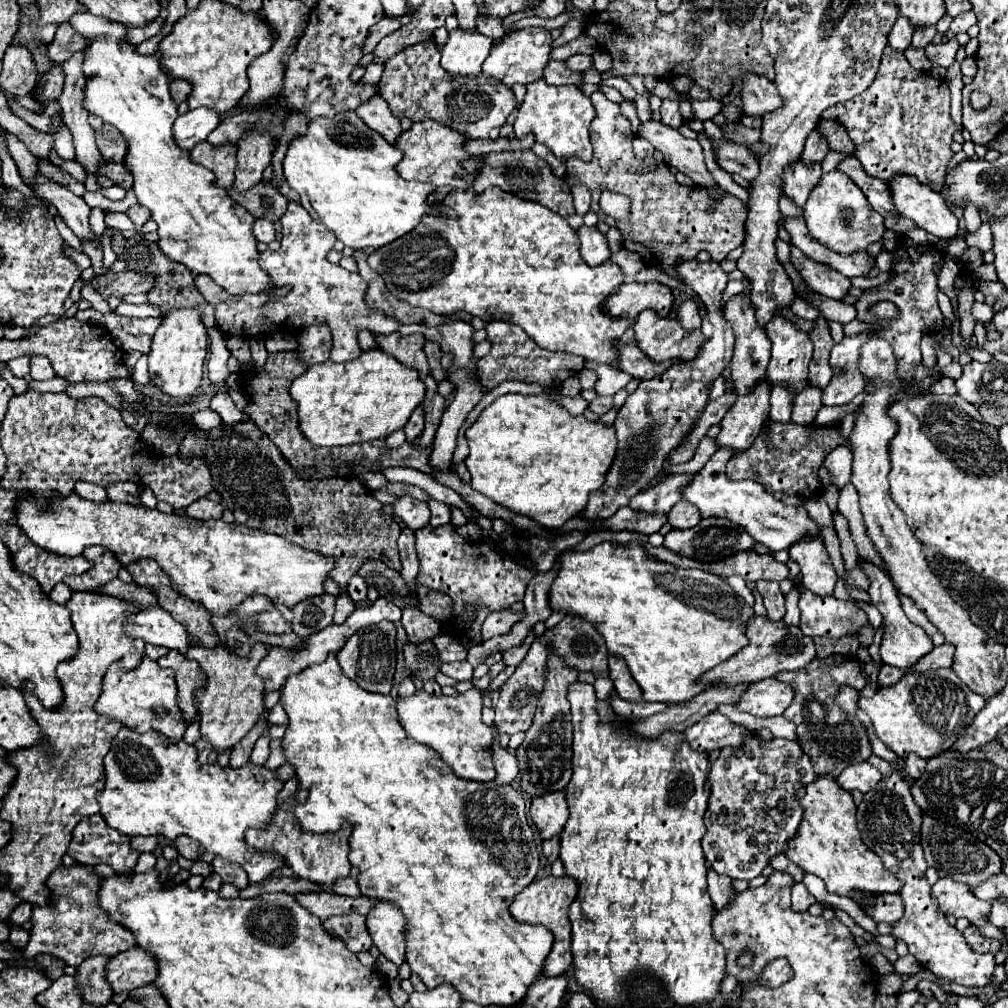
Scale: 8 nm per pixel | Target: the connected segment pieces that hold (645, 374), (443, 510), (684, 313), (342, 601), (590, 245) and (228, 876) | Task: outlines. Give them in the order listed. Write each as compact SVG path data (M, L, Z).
M633 329L625 331L625 337L615 341L615 349L619 353L619 363L621 369L627 371L629 375L637 377L637 379L651 379L659 373L663 373L667 367L671 367L673 363L679 363L681 359L667 359L661 363L651 361L635 343L635 333Z
M431 499L429 507L431 507L431 527L439 527L439 525L445 525L451 521L451 507L449 505Z
M687 299L681 305L681 309L679 309L679 321L687 329L699 329L701 317L699 317L699 307L697 307L697 303L693 299Z
M341 595L337 597L337 605L335 605L335 615L333 615L333 623L343 623L351 613L355 611L355 605L351 601L349 595Z
M579 227L579 239L581 239L581 255L587 265L595 267L601 265L611 257L607 235L601 233L597 227Z
M215 857L213 859L213 871L223 879L223 883L231 883L239 889L245 889L247 887L247 875L243 873L243 869L239 869L239 865L231 863L231 861L225 861L221 857Z

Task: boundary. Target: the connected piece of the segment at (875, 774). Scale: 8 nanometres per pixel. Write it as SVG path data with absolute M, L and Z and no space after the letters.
M857 763L857 765L849 765L847 769L843 769L843 773L837 777L839 787L843 787L845 791L861 791L867 793L871 791L879 781L883 779L883 775L879 773L877 767L873 767L871 763Z

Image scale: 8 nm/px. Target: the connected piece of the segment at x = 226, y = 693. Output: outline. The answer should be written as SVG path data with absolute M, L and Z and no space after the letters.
M255 643L247 657L239 657L231 653L223 645L207 647L189 647L187 657L195 659L199 667L207 673L207 685L195 693L197 711L201 715L201 735L211 741L217 751L225 751L239 743L245 733L255 725L255 721L265 711L263 705L263 677L255 673L259 661L267 655L269 647L265 643Z

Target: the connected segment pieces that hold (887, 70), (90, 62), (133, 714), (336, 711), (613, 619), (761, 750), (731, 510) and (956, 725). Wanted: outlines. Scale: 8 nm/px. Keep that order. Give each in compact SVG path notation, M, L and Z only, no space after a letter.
M889 45L883 49L883 59L871 87L851 101L833 105L823 113L823 119L833 119L847 127L857 145L855 157L871 177L891 181L895 175L913 175L937 193L945 185L945 167L953 157L951 137L963 129L949 115L947 81L913 69L903 53Z
M87 11L75 13L71 17L71 27L75 27L75 31L83 33L89 39L89 47L83 51L83 71L87 77L85 107L91 115L101 117L103 123L115 125L127 139L129 153L125 157L125 167L133 173L133 189L137 201L151 211L151 219L159 225L159 249L173 261L183 263L193 275L209 275L229 295L267 291L271 287L271 281L257 261L259 251L257 239L253 235L255 219L251 217L251 213L247 213L247 209L235 205L227 191L215 185L215 175L203 165L193 163L189 151L181 149L173 139L173 123L179 113L175 101L171 101L167 89L169 77L159 59L137 55L135 47L125 41L127 29L123 29L123 25L107 25L107 21L99 21L99 17L91 17L91 13Z
M143 657L141 667L133 671L121 671L119 665L111 665L103 677L103 693L97 701L97 711L107 719L119 721L123 727L135 729L135 733L145 733L149 729L159 731L177 743L185 729L187 721L177 705L177 685L173 669L163 669L149 657Z
M331 653L325 663L311 665L307 671L299 675L291 675L287 683L281 689L281 703L289 715L289 725L283 737L283 747L285 747L285 757L289 763L295 765L297 777L299 777L299 787L309 789L309 799L307 803L295 803L295 815L305 831L315 831L315 833L325 833L325 831L337 831L343 823L347 823L345 813L351 815L349 825L355 827L348 838L350 844L349 856L353 856L353 867L359 869L356 878L361 894L365 897L375 897L379 901L389 901L395 903L401 913L407 917L407 963L411 965L413 973L421 977L421 981L427 985L427 989L435 989L443 983L451 983L459 987L459 993L463 993L465 1001L479 1003L483 1007L487 1005L499 1005L499 1007L515 1007L519 1005L527 989L543 977L543 965L549 955L549 949L553 945L553 933L543 927L543 925L525 925L517 923L513 915L509 913L509 905L513 897L525 889L539 871L539 857L541 849L535 843L535 835L531 825L525 819L525 797L519 789L513 785L497 785L495 781L491 783L479 783L479 781L469 781L461 779L453 773L453 769L427 745L421 745L407 737L403 733L397 713L395 713L395 699L391 695L377 695L377 693L367 693L361 689L355 681L351 681L347 675L341 673L341 667L337 663L337 657Z
M605 541L585 553L565 551L561 555L559 575L551 585L549 603L553 609L583 613L603 635L609 653L621 655L627 661L633 679L643 691L643 699L659 703L683 703L709 689L711 683L703 683L699 677L747 645L745 627L755 615L753 607L735 595L721 577L661 563L647 555L639 541L629 543L629 547Z
M747 737L747 741L739 747L739 757L735 749L723 749L721 755L713 761L709 781L711 781L711 797L705 813L707 833L703 835L703 851L711 869L721 875L729 875L733 879L747 879L761 875L761 871L769 865L769 861L787 849L787 841L793 839L799 831L799 823L803 819L803 807L799 799L805 793L805 787L817 779L811 759L801 751L801 747L787 739L773 739L763 743L757 737Z
M721 447L709 463L693 475L693 481L683 487L683 499L691 501L701 509L703 517L727 517L733 523L747 529L747 533L757 541L769 547L773 553L779 549L789 549L791 545L803 539L821 539L821 527L809 517L803 503L787 505L781 499L775 499L765 487L757 481L731 481L725 475L725 463L733 457L727 447Z
M937 669L907 673L899 683L881 687L869 699L859 699L859 707L871 717L877 737L899 757L905 759L909 753L917 753L919 757L931 759L953 745L955 737L985 707L985 701L977 693L971 693L951 669Z

